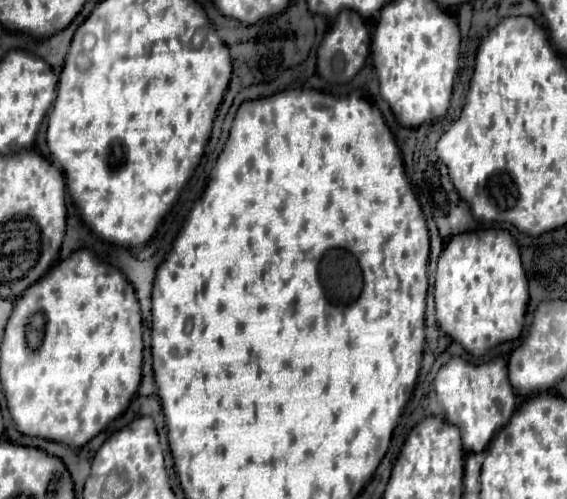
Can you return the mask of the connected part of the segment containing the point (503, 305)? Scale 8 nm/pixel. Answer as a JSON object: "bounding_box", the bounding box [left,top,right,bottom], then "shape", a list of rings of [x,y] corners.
{"bounding_box":[434,229,528,357],"shape":[[[478,229],[450,237],[438,259],[434,297],[440,329],[468,353],[478,357],[502,341],[516,339],[524,327],[528,281],[512,235],[506,229]]]}

